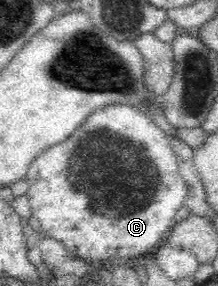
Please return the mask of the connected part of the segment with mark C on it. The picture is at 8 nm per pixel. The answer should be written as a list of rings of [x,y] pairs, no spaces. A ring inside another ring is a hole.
[[[111,104],[95,110],[91,116],[87,116],[83,126],[80,126],[79,130],[75,131],[67,140],[42,152],[31,163],[25,179],[29,184],[26,198],[30,205],[31,220],[41,231],[41,234],[57,240],[66,249],[66,252],[74,258],[97,264],[109,259],[130,259],[149,255],[149,253],[159,248],[166,242],[166,237],[174,226],[175,214],[184,206],[184,201],[188,194],[185,181],[177,168],[177,159],[175,159],[175,153],[171,148],[169,135],[159,129],[151,118],[145,115],[144,111],[130,104]]]

